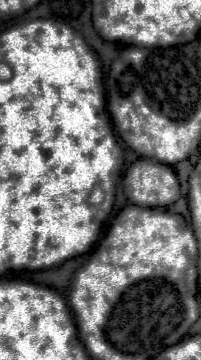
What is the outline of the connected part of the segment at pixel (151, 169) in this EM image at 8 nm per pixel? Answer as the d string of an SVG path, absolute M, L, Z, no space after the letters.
M151 158L133 162L123 178L125 196L139 206L169 206L179 198L179 182L175 172Z

